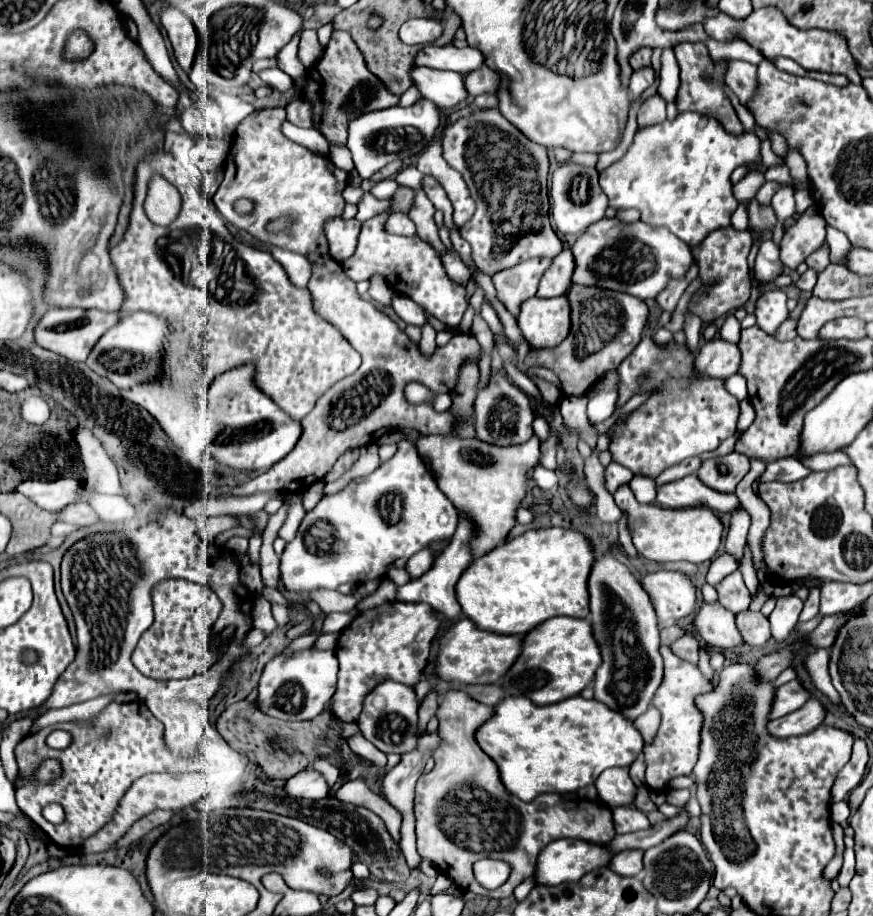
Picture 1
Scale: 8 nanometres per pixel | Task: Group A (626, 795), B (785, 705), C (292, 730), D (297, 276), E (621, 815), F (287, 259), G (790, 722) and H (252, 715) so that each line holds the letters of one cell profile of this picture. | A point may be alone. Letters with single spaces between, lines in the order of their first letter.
A
B
C H
D F
E
G

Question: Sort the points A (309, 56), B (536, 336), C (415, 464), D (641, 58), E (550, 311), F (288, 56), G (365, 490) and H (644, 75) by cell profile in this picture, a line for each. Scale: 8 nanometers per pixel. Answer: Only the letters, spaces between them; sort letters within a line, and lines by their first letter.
A
B E
C G
D
F
H

